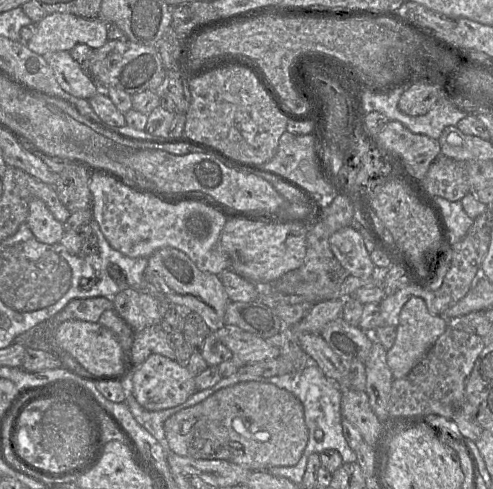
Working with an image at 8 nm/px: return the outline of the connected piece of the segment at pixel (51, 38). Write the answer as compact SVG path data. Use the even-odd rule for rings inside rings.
M57 12L46 14L35 24L35 28L35 33L26 45L40 55L70 51L77 44L86 44L96 50L108 41L107 22L101 17L87 19Z

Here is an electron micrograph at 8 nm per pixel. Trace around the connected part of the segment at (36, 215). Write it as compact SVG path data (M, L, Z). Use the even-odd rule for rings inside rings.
M33 198L28 205L27 224L36 239L45 244L60 243L65 232L64 224L59 222L44 201Z

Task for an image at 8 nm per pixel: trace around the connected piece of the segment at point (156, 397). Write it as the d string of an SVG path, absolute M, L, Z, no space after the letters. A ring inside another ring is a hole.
M151 354L130 377L137 402L148 411L160 411L176 407L187 401L195 392L195 377L185 365L160 354Z

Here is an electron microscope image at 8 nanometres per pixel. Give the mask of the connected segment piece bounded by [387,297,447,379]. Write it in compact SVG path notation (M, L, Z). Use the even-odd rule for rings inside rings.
M410 298L400 311L395 341L387 351L387 364L393 379L401 379L408 375L446 329L446 321L439 315L431 315L421 298Z

